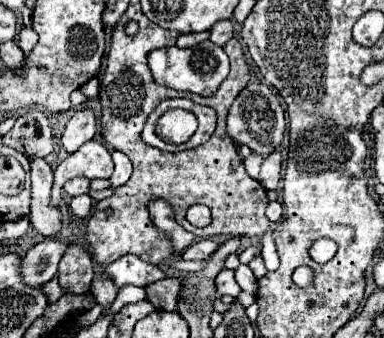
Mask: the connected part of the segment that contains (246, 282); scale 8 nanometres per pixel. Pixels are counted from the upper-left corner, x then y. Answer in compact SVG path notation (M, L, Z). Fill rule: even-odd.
M246 264L238 266L238 270L236 270L236 282L240 284L240 288L244 292L250 292L250 294L258 292L258 280L256 280L256 276L252 274L252 270Z

